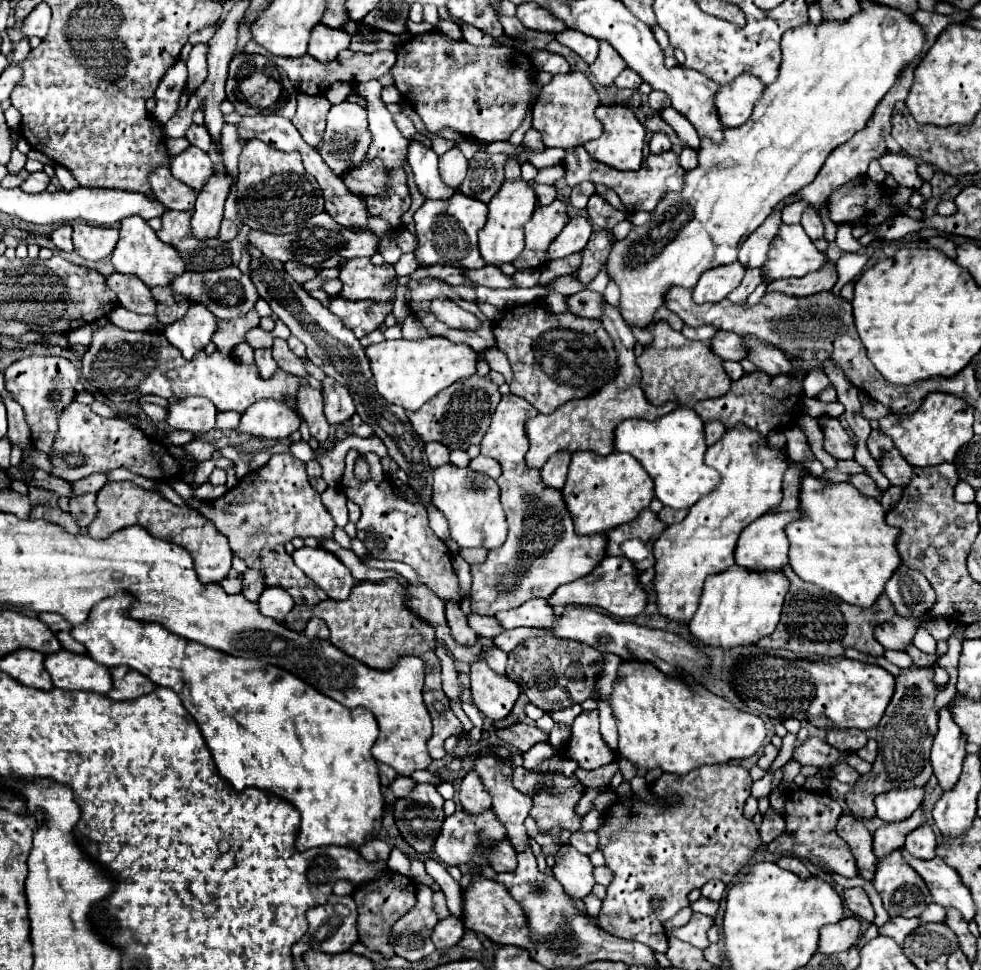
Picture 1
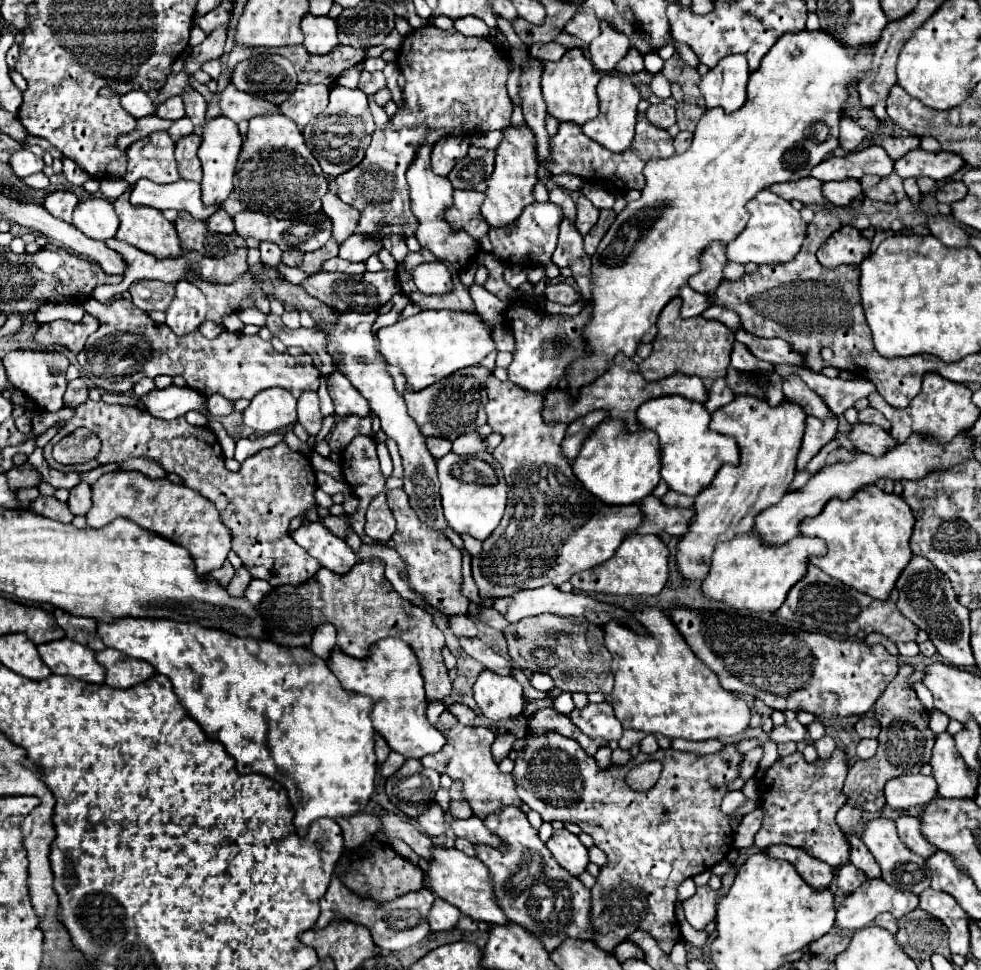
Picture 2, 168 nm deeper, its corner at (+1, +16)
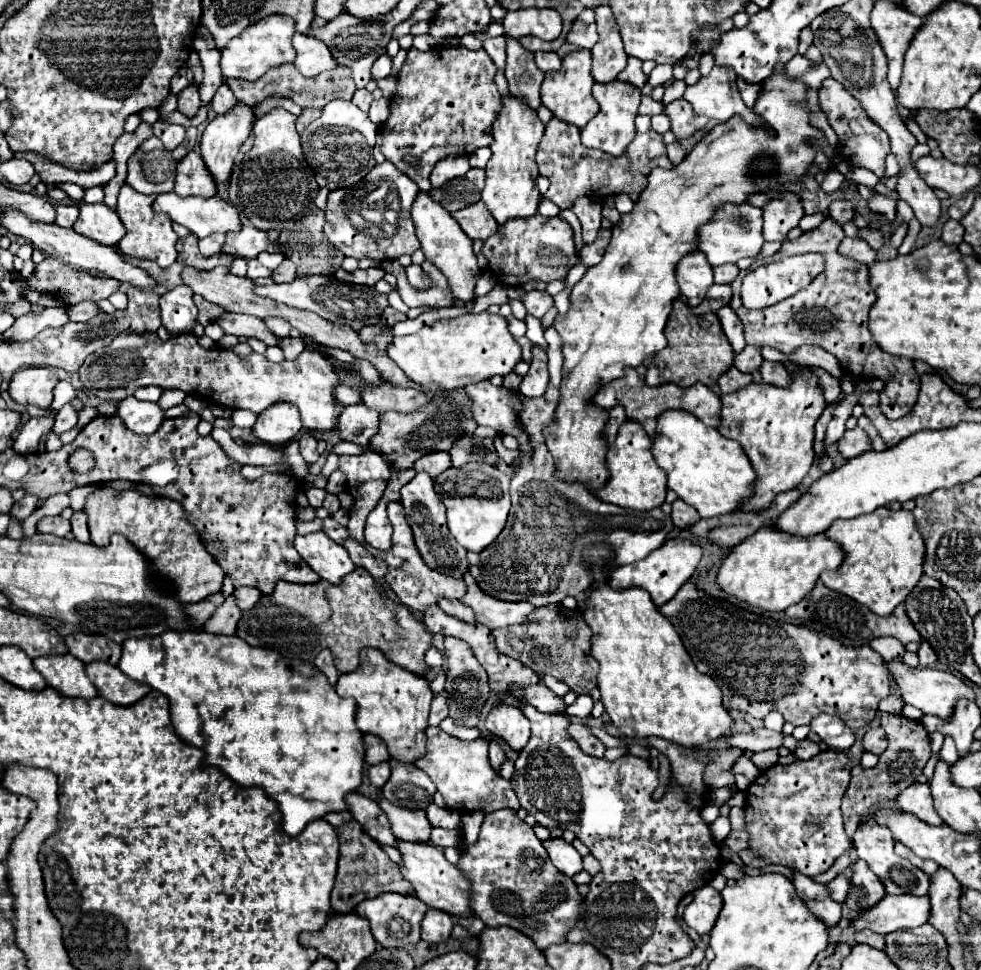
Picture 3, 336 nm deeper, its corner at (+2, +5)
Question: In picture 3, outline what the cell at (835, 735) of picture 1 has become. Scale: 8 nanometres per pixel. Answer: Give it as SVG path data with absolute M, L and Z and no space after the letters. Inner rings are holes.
M875 727L875 729L869 729L863 737L863 747L865 751L869 753L875 753L875 755L881 755L885 749L887 749L887 739L885 739L885 731L881 727Z

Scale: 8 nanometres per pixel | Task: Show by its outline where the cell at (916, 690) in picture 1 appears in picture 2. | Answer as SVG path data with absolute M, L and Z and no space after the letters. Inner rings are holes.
M902 664L896 678L886 686L884 694L878 698L874 706L874 718L880 722L878 734L878 752L870 760L856 760L854 766L848 770L846 782L842 792L848 796L848 802L866 810L866 812L880 812L884 802L880 802L880 790L890 778L902 774L918 774L924 764L928 764L932 746L934 746L934 732L928 726L928 712L920 698L916 696L910 676L914 672L912 664Z

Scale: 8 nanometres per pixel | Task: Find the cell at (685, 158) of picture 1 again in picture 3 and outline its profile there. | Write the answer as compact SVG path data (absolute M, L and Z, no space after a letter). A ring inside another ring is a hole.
M673 141L673 143L667 145L667 157L671 159L673 165L679 165L685 155L687 155L687 153L685 153L685 147L683 147L679 141Z

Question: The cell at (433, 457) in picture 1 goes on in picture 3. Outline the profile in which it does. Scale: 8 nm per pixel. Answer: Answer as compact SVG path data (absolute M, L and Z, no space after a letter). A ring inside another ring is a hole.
M433 453L433 455L425 455L425 459L419 459L415 463L415 471L425 471L431 477L441 475L445 469L451 467L451 459L449 453Z

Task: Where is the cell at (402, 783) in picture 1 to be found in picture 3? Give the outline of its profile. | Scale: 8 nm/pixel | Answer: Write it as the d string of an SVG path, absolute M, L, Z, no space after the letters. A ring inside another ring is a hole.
M387 761L369 767L369 781L371 781L377 789L381 789L381 787L385 785L385 781L389 779L389 775L391 775L391 769L389 769L389 763L387 763Z

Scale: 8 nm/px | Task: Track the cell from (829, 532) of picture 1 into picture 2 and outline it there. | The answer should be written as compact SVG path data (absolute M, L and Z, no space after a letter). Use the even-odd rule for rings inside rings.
M866 486L848 500L832 498L818 516L800 522L800 534L826 540L828 554L812 556L810 564L818 566L828 576L844 582L850 588L884 600L894 588L902 568L906 568L912 558L908 546L912 526L914 516L910 506L900 496L882 492L876 486Z

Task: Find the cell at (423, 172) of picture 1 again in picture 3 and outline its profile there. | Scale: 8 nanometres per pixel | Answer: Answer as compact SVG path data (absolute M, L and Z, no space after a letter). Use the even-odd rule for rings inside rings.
M427 193L417 195L417 203L413 203L411 217L415 223L417 239L425 253L425 261L433 263L447 277L447 283L455 299L465 303L475 301L475 283L481 275L481 269L477 265L477 257L471 247L473 241L463 233L459 223L455 223L455 219L439 203L433 203L433 199L429 199Z

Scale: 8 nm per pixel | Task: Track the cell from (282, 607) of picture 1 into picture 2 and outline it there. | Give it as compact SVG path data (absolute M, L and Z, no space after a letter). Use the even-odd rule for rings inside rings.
M252 580L248 590L246 590L246 598L252 602L252 604L260 604L262 598L272 590L272 586L266 582L266 580Z

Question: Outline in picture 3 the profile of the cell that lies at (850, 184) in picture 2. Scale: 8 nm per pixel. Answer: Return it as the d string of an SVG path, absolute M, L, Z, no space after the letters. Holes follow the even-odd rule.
M835 201L829 205L829 217L839 225L845 225L847 221L851 221L853 215L855 215L855 211L849 201Z

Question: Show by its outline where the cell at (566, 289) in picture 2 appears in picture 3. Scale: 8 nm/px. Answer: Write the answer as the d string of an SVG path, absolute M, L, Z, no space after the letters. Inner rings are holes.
M529 291L529 293L523 293L521 301L523 301L527 313L537 317L537 319L541 319L553 307L553 297L547 291Z

